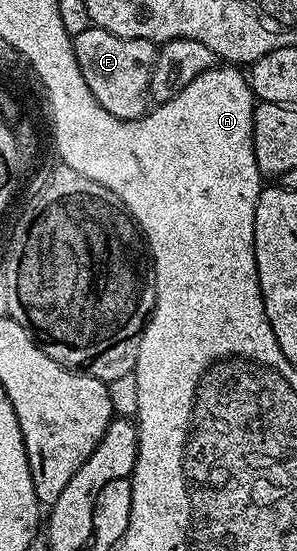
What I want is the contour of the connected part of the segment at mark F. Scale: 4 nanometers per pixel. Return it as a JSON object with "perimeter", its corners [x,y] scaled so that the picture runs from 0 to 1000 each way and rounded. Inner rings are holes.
{"perimeter":[[[313,47],[242,71],[269,134],[283,134],[283,149],[296,149],[310,178],[323,178],[323,185],[337,185],[337,192],[350,192],[350,200],[364,200],[364,207],[377,207],[394,218],[434,221],[488,211],[525,100],[519,74],[404,69],[364,54]]]}

